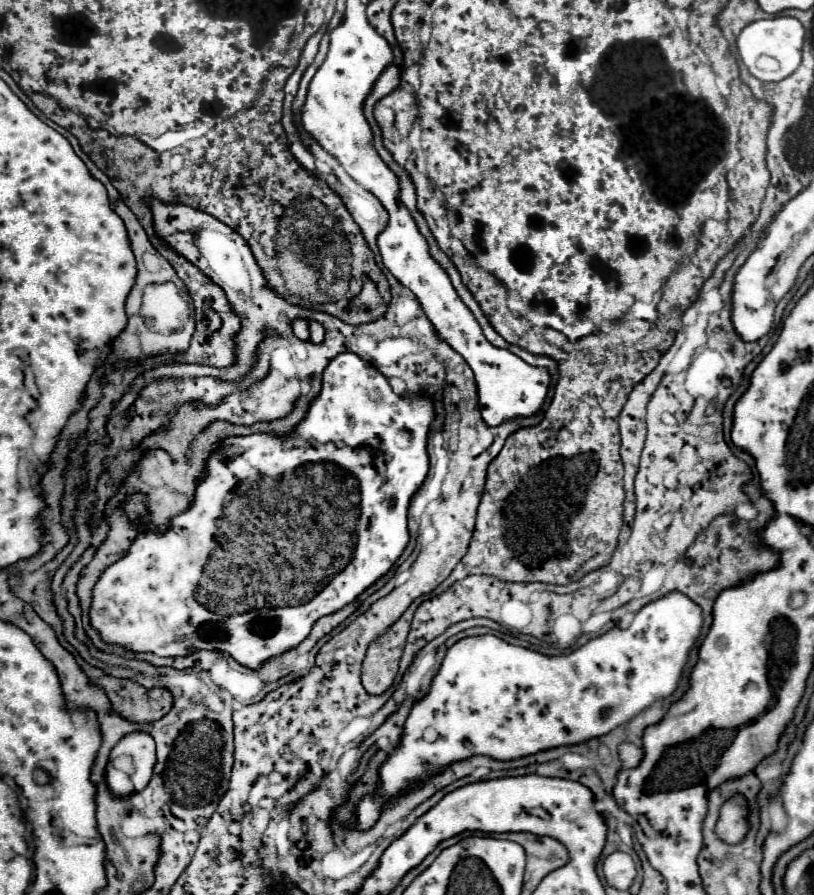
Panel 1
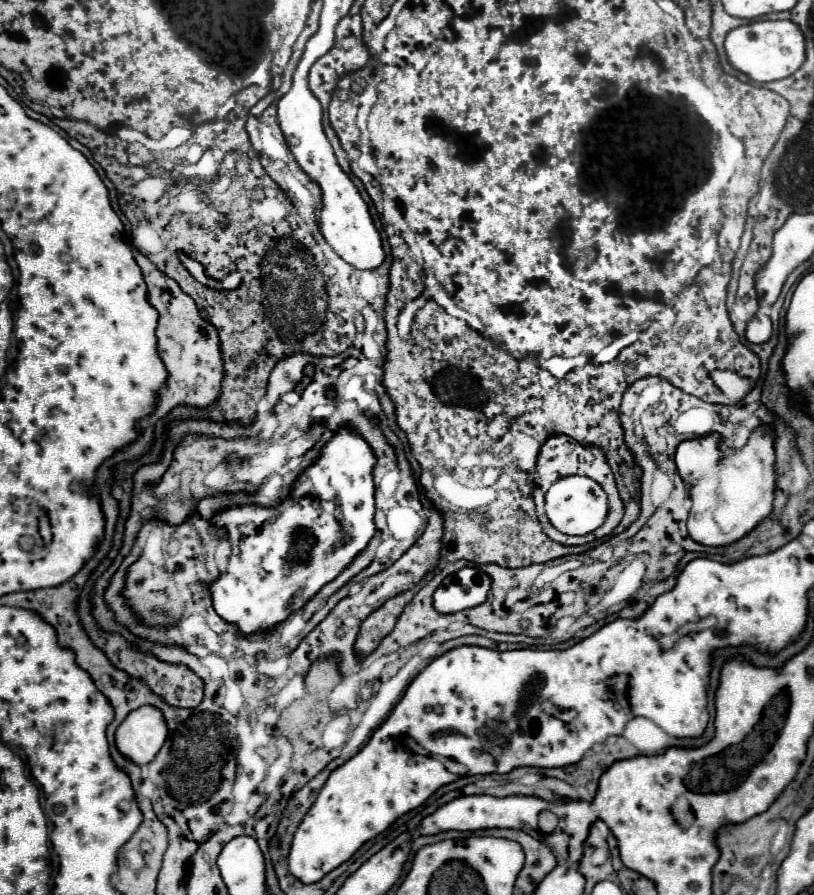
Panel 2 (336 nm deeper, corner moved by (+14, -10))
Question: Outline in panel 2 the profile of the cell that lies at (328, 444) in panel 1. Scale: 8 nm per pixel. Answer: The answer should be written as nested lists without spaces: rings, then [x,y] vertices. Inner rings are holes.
[[[340,429],[340,431],[324,445],[324,449],[322,449],[322,453],[320,453],[320,459],[302,473],[302,477],[296,481],[292,493],[288,495],[288,499],[284,499],[278,507],[244,505],[244,507],[228,509],[228,511],[224,511],[224,513],[220,513],[220,515],[214,517],[214,523],[216,523],[218,527],[226,527],[226,529],[228,529],[228,541],[232,543],[232,551],[234,551],[234,555],[236,555],[236,559],[234,559],[234,571],[224,571],[224,573],[220,575],[220,579],[210,585],[212,599],[214,599],[214,609],[220,613],[220,617],[222,617],[224,621],[238,625],[238,629],[240,629],[242,633],[246,633],[246,635],[248,635],[248,633],[256,633],[256,631],[264,631],[264,629],[268,629],[268,627],[284,621],[292,611],[304,607],[328,581],[332,581],[334,577],[338,577],[340,571],[354,561],[354,557],[368,545],[368,541],[372,539],[372,535],[374,535],[374,531],[376,531],[376,529],[374,529],[374,519],[372,519],[372,517],[374,517],[374,481],[372,481],[372,467],[374,467],[374,465],[376,465],[376,457],[374,457],[372,449],[368,447],[368,443],[366,443],[360,435],[352,433],[350,429]],[[292,531],[312,531],[312,535],[316,535],[316,547],[312,547],[312,555],[308,555],[308,563],[304,563],[304,567],[288,567],[288,565],[284,565],[284,555],[288,555],[288,547],[292,547]]]

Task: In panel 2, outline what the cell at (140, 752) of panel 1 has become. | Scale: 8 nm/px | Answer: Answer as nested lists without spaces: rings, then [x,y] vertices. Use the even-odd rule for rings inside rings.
[[[144,705],[132,711],[116,731],[116,745],[122,755],[136,765],[150,763],[168,737],[164,713],[158,707]]]

